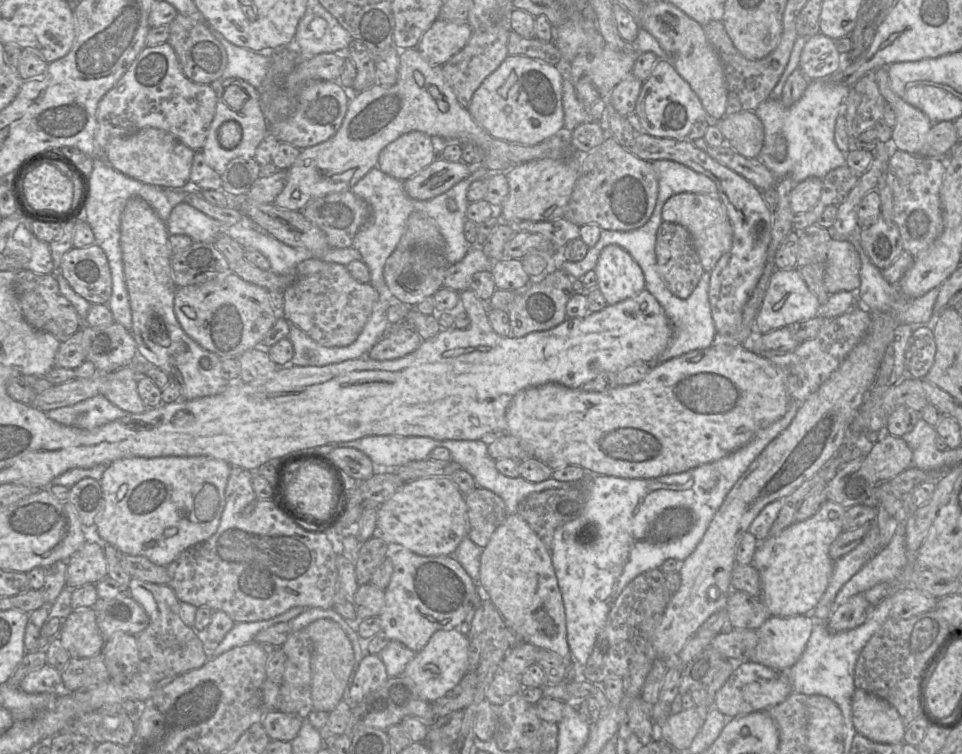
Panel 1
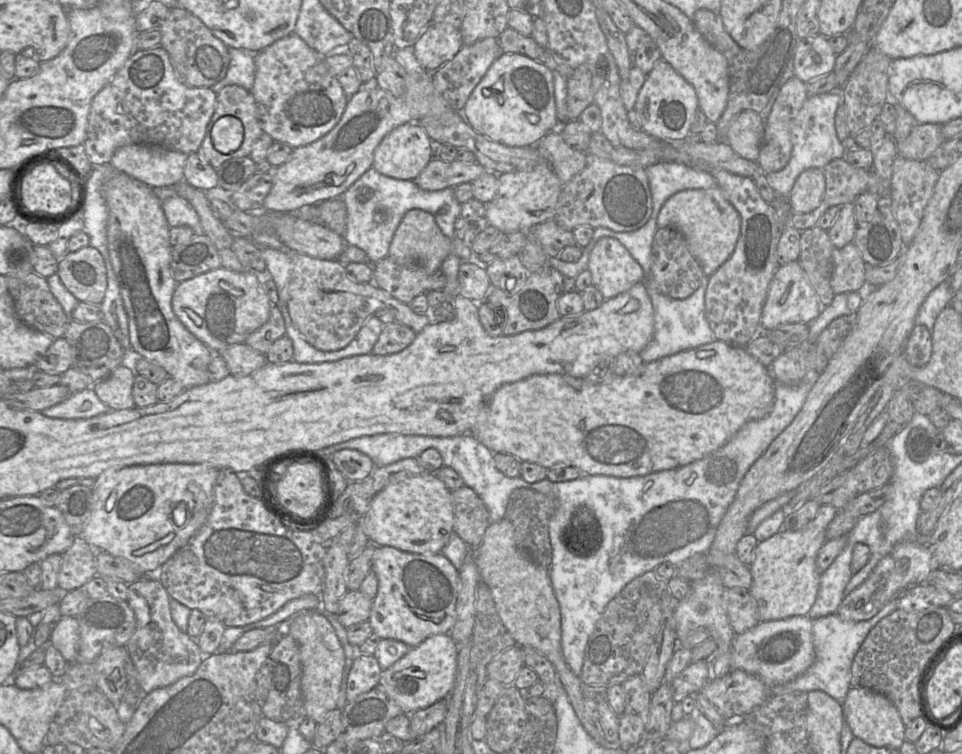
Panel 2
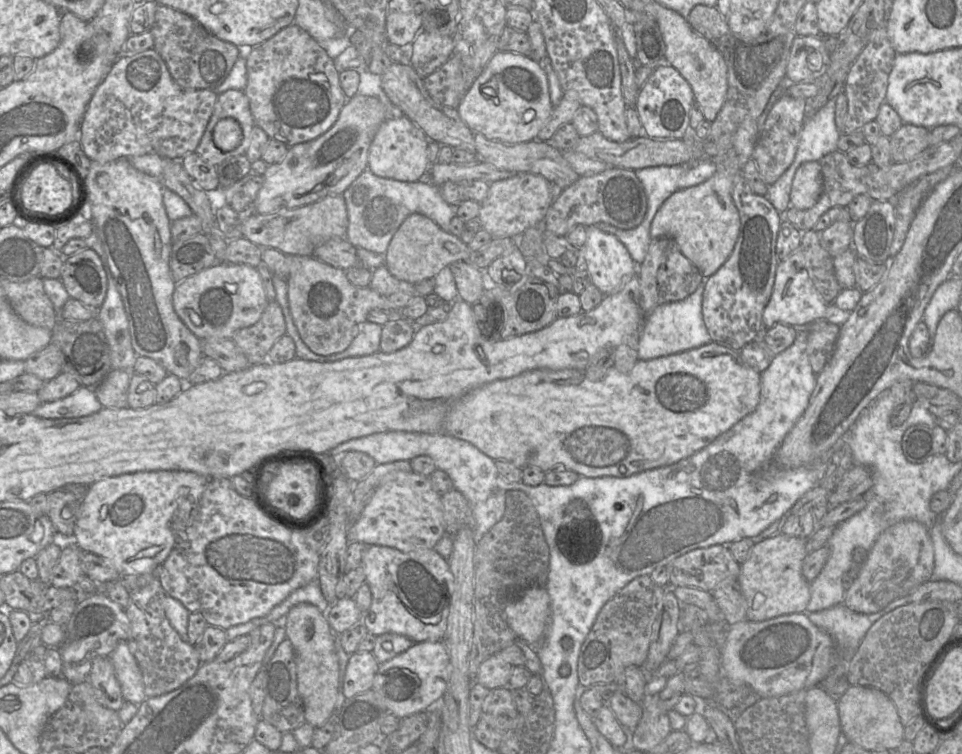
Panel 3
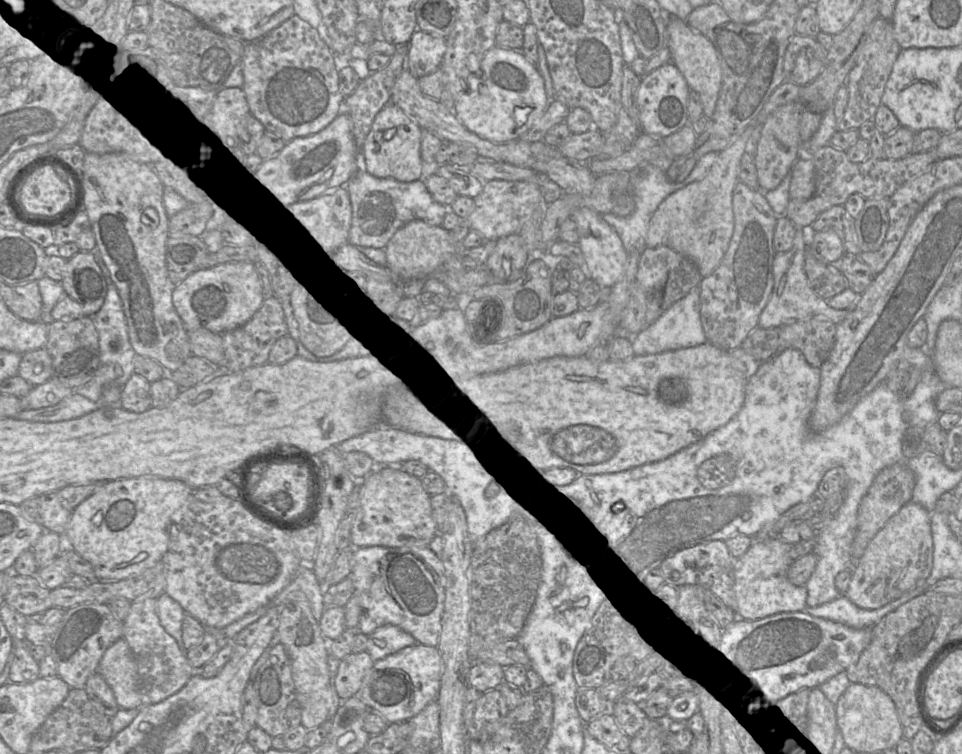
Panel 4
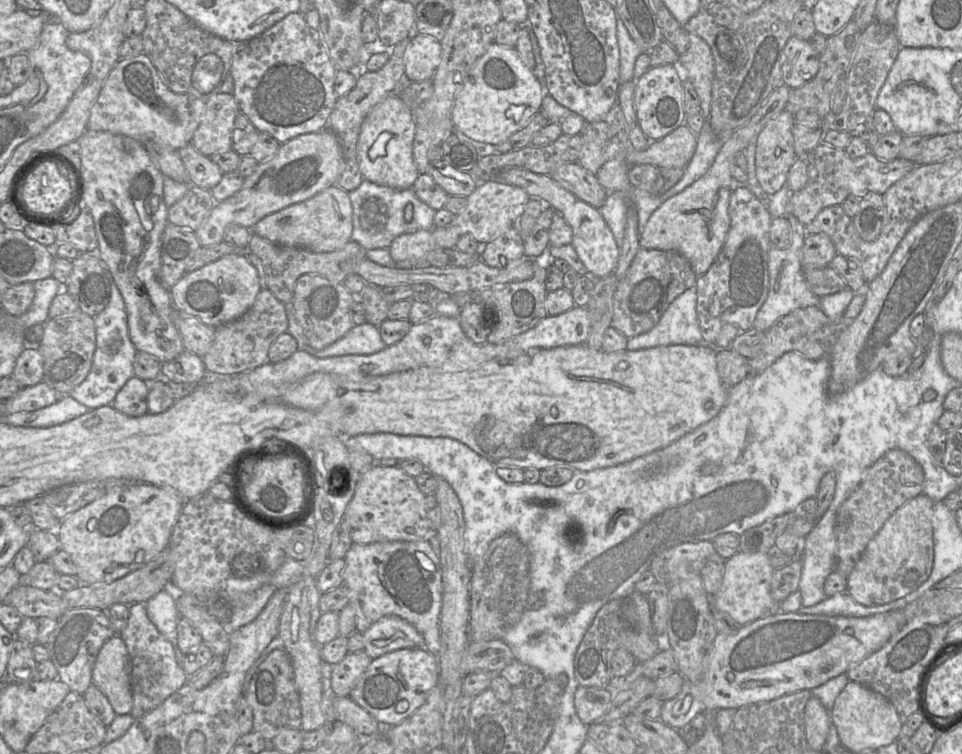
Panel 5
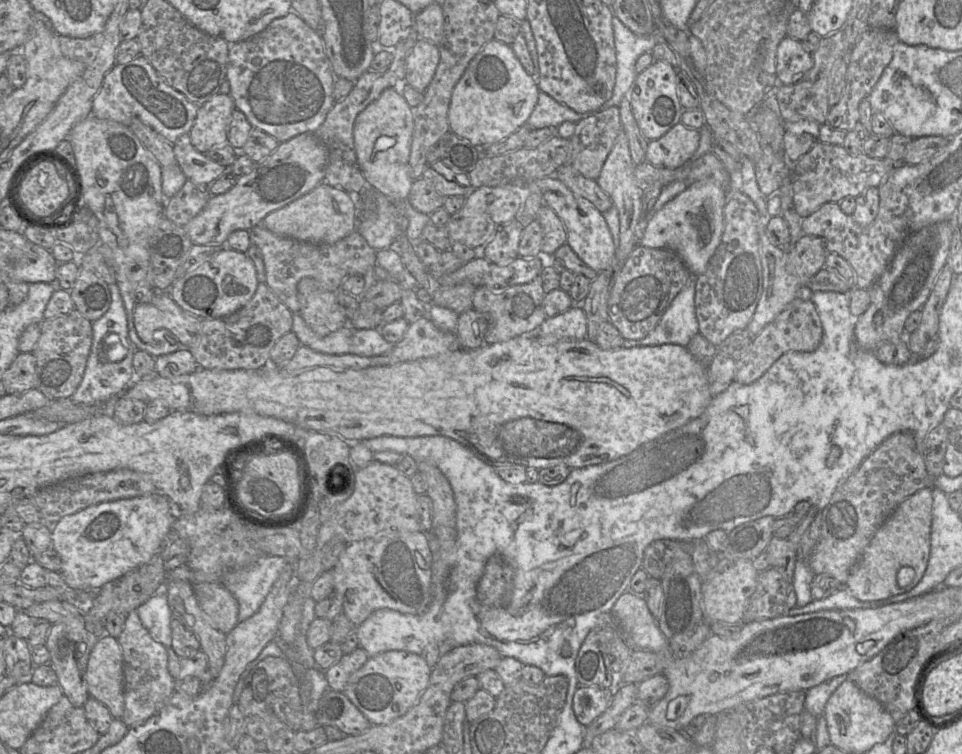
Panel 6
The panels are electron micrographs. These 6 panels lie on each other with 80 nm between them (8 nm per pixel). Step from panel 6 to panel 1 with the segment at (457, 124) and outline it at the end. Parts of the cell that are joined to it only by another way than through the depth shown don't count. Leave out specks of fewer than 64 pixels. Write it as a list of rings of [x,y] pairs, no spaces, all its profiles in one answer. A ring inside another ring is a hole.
[[[508,55],[474,92],[467,107],[491,136],[507,142],[536,145],[563,132],[564,71],[525,55]]]

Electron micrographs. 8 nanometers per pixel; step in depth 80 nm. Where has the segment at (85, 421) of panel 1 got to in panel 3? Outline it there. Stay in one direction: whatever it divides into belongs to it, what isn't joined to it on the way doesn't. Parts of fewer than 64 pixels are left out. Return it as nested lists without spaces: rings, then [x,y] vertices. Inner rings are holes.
[[[80,386],[64,398],[41,403],[31,414],[42,419],[68,419],[89,416],[102,408],[92,388]]]

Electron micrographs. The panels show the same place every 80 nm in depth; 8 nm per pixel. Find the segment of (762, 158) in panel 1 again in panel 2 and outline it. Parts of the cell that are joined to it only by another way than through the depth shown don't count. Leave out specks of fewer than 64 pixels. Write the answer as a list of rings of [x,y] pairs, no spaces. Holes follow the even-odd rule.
[[[831,91],[807,98],[791,124],[792,153],[787,165],[780,171],[766,175],[771,188],[780,196],[789,197],[798,176],[809,168],[823,169],[830,161],[844,158],[846,148],[839,140],[835,128],[835,115],[843,102],[841,91]]]

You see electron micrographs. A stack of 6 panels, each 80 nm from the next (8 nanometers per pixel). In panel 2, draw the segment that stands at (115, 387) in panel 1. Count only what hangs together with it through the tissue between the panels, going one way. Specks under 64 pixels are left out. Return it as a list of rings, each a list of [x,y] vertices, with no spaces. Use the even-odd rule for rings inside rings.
[[[126,366],[116,367],[106,378],[96,382],[93,390],[113,411],[135,407],[132,389],[136,375]]]

